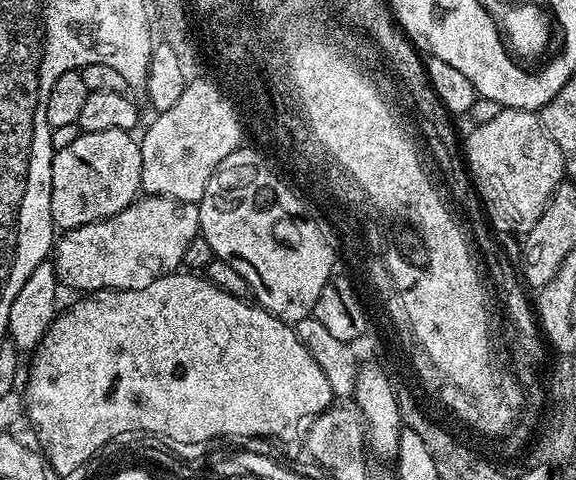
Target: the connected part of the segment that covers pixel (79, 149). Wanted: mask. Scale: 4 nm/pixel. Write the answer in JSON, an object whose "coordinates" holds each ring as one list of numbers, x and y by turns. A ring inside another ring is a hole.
{"coordinates":[[124,130,79,131,75,140,59,147,52,162,52,194,50,209,55,225,59,229,69,230,91,224,97,220,106,220,120,214,128,205,134,203,142,187,142,146,133,135]]}

